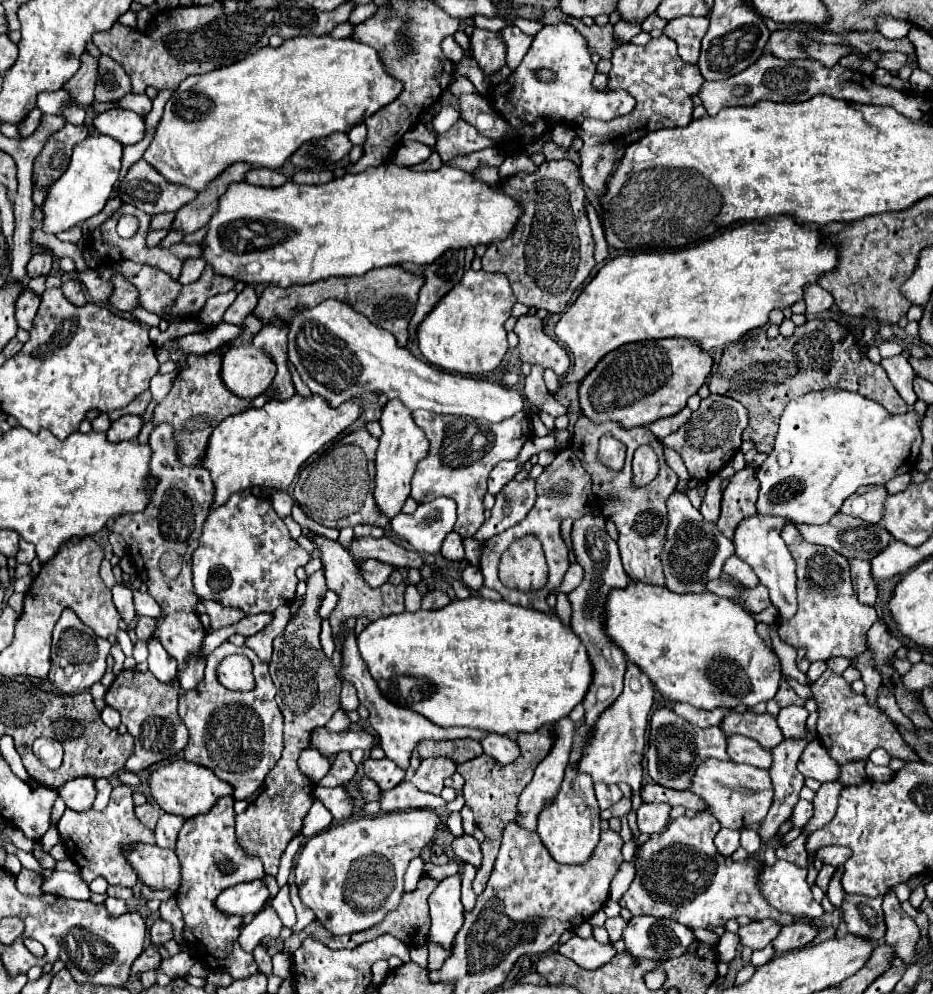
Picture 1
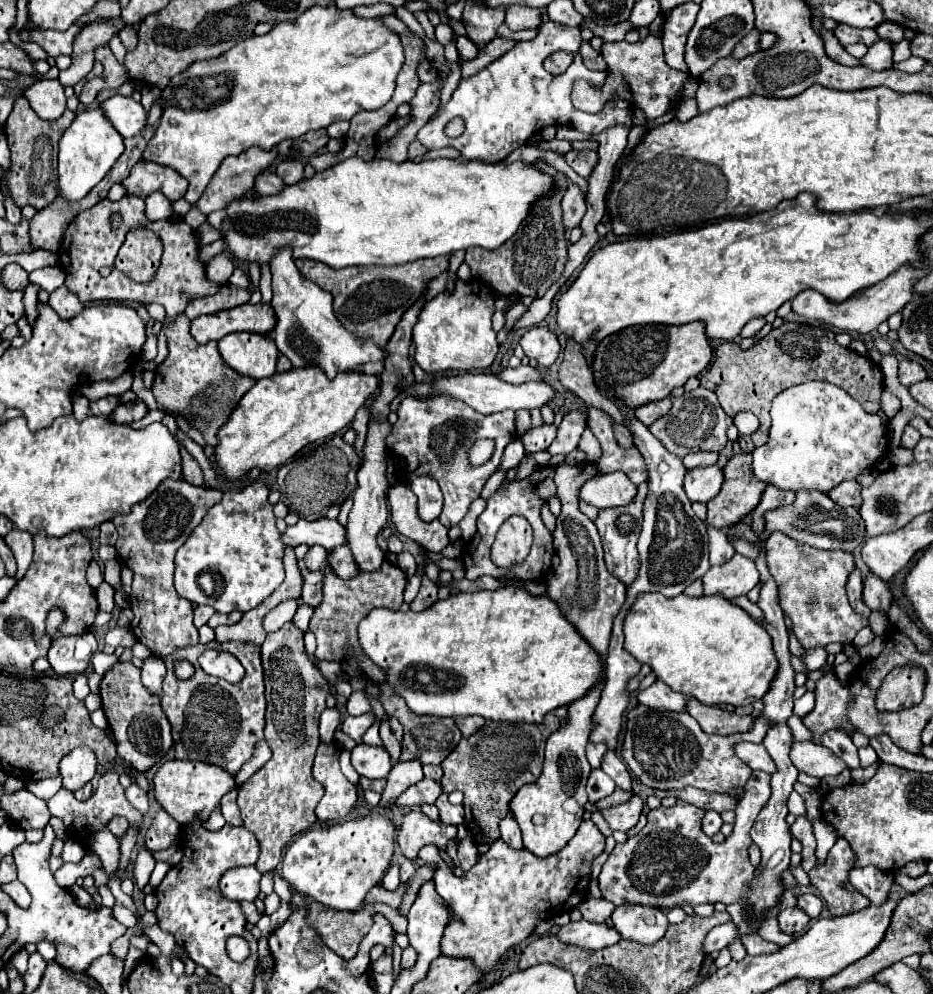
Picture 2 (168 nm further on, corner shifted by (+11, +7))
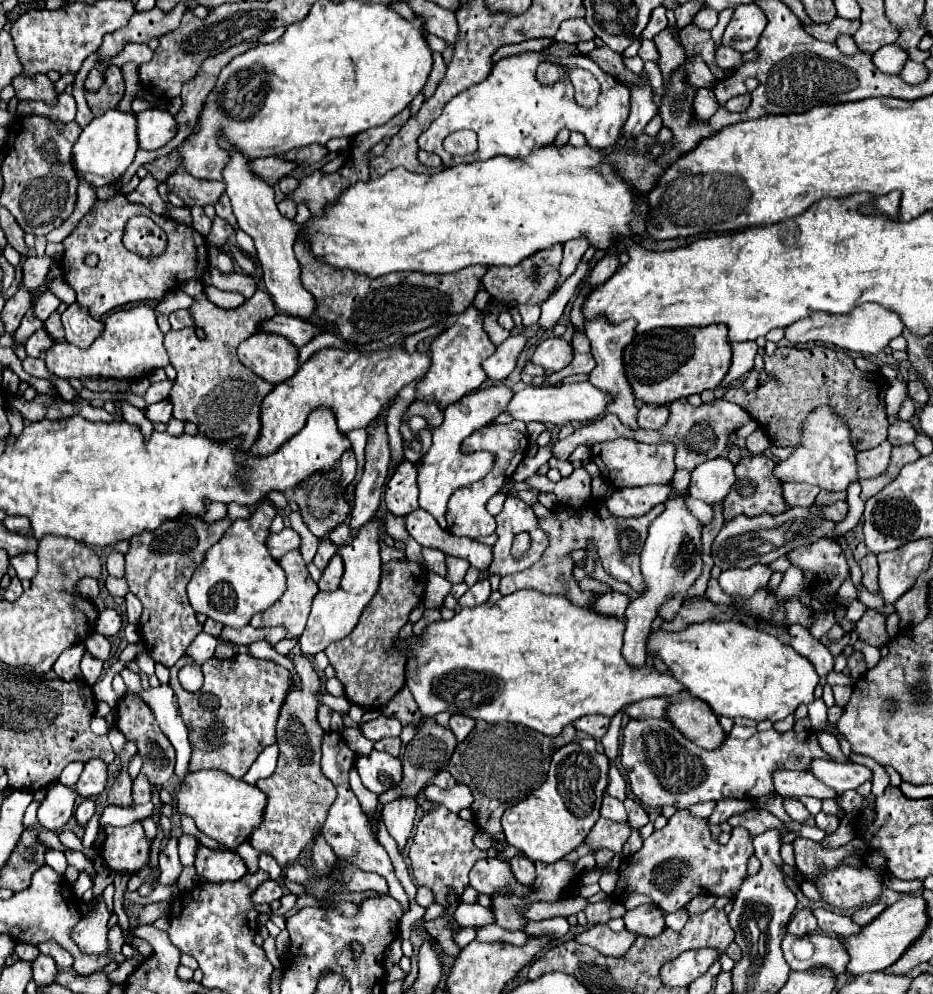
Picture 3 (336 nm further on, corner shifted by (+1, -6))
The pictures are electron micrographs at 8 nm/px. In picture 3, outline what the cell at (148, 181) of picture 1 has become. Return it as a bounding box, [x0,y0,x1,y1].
[166,170,226,208]

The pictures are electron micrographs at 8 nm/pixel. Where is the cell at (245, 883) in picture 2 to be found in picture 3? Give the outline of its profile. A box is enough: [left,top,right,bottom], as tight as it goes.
[250,878,284,906]

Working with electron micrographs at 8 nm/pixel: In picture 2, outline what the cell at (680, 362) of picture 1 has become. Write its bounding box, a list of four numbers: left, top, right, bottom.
[592,321,712,409]

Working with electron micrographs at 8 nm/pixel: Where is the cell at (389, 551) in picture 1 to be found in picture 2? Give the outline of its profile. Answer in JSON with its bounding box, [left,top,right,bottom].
[282,519,346,551]

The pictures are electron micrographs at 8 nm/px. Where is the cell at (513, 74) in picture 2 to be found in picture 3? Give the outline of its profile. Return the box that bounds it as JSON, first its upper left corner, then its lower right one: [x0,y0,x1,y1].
[418,52,630,166]

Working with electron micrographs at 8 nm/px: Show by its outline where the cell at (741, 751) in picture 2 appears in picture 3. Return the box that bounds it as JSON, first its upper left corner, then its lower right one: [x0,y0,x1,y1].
[772,770,836,800]

